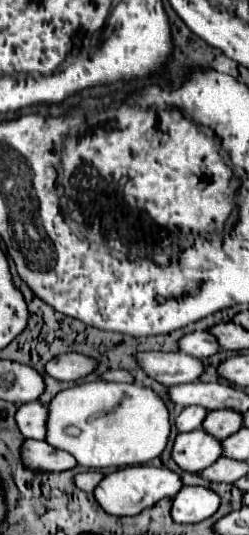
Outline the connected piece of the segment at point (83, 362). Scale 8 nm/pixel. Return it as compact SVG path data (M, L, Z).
M65 353L51 359L45 365L45 371L47 375L59 381L77 381L97 371L97 367L99 367L99 361L93 357L85 357L83 353Z

